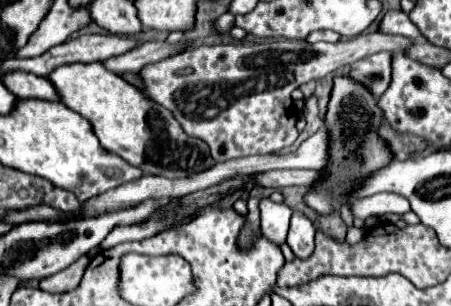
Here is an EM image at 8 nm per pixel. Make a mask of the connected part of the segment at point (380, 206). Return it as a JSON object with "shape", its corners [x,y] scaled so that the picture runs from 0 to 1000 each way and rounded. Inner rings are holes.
{"shape":[[[834,631],[807,657],[789,657],[789,676],[780,683],[785,709],[816,716],[816,709],[847,709],[856,696],[896,703],[909,690],[905,650],[878,631]]]}

